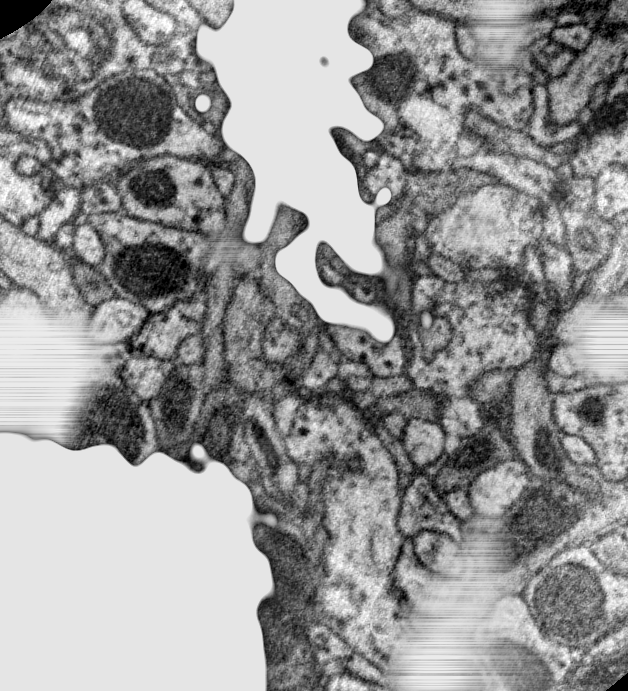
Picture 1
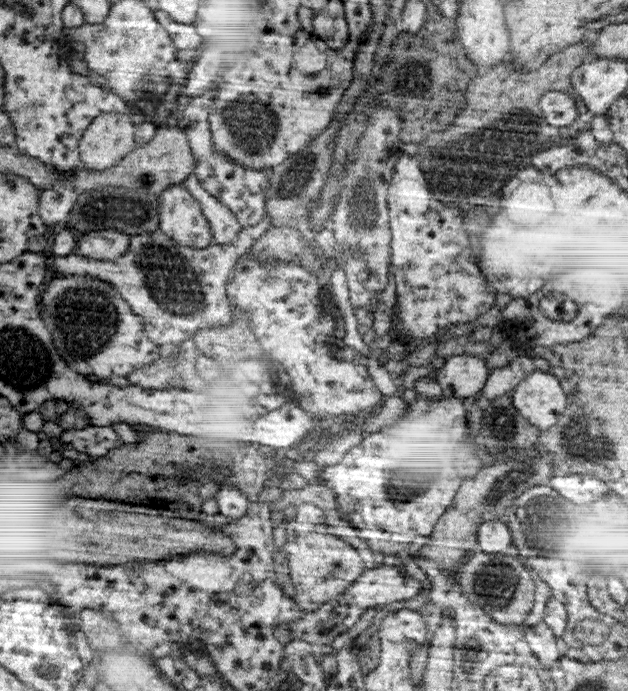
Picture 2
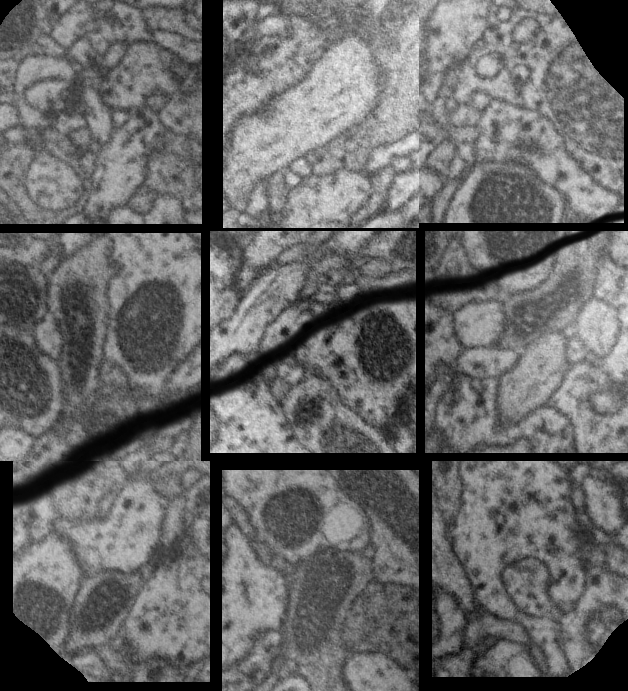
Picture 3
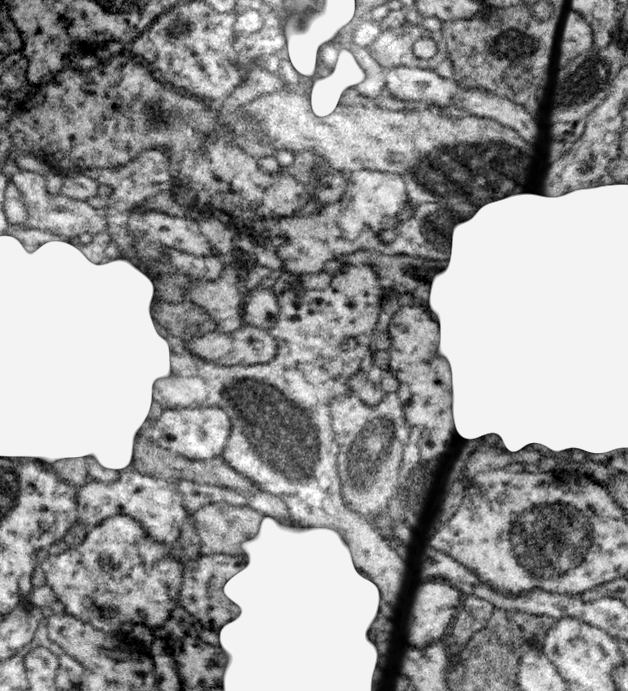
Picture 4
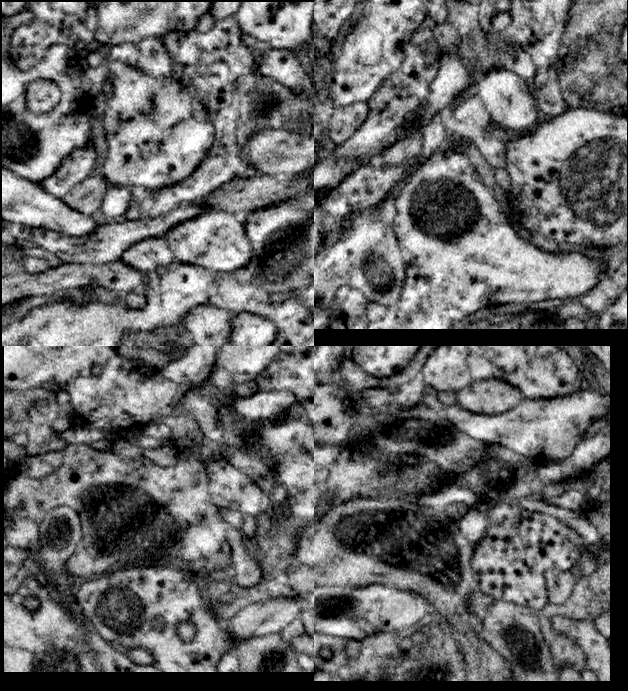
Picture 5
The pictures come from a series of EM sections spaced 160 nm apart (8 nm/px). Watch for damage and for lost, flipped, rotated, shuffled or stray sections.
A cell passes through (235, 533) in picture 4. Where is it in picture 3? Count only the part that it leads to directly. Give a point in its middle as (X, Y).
(531, 381)

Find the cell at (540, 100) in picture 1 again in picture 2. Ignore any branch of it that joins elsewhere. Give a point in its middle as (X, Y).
(299, 661)

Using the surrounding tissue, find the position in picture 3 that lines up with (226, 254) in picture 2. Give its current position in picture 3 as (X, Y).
(438, 331)

